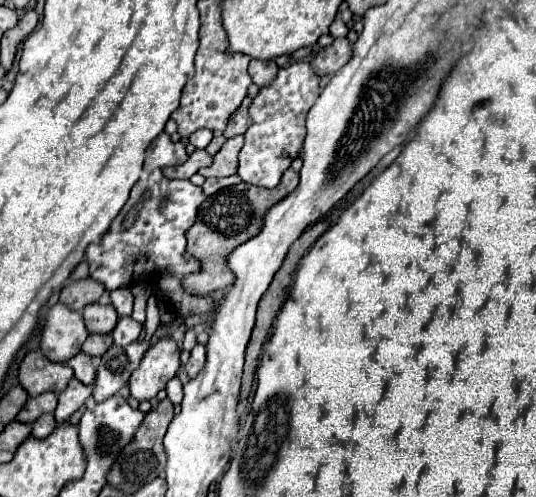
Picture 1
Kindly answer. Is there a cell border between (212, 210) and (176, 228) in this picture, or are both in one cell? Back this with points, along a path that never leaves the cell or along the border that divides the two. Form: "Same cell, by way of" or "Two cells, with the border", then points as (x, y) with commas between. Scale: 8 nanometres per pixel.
Two cells, with the border (181, 279), (191, 273), (199, 272), (201, 268), (198, 260), (187, 253), (186, 232), (194, 225), (199, 209), (207, 201), (207, 197)

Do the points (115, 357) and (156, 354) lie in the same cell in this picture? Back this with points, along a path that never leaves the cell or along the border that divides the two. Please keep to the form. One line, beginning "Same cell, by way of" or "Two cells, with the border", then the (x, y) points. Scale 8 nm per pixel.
Two cells, with the border (127, 384), (132, 372), (140, 365), (140, 360), (142, 360), (144, 352), (149, 348), (149, 344)

